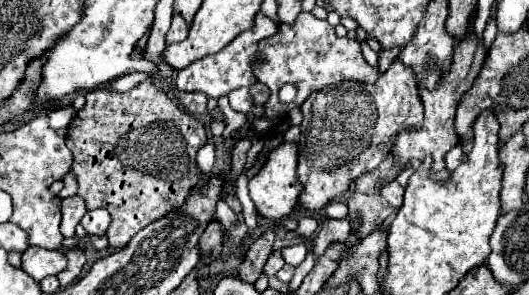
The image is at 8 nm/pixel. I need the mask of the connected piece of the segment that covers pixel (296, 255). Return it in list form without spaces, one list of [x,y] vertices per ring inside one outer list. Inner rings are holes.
[[[295,244],[295,246],[289,246],[289,248],[283,248],[283,258],[287,264],[291,266],[299,266],[303,260],[305,260],[305,254],[307,254],[307,246],[305,244]]]

